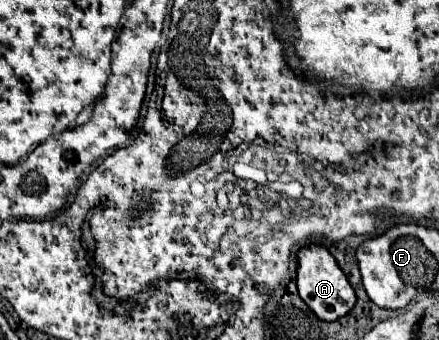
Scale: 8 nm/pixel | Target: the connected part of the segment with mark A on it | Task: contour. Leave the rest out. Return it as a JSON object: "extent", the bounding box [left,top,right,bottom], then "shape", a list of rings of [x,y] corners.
{"extent":[296,246,356,322],"shape":[[[308,246],[298,252],[298,276],[296,276],[300,298],[306,306],[324,322],[336,322],[344,318],[356,306],[356,292],[350,286],[346,274],[338,268],[336,260],[326,248]]]}

